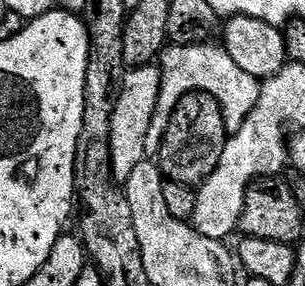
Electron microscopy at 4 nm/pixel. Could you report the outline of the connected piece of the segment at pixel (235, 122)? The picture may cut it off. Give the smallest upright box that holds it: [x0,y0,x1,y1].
[145,43,262,158]

